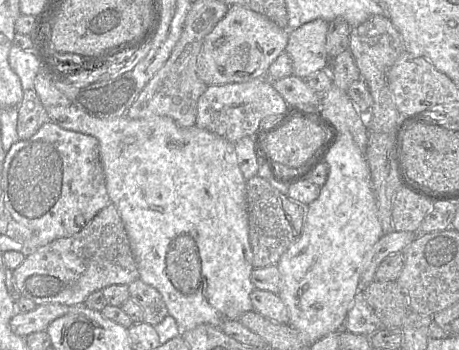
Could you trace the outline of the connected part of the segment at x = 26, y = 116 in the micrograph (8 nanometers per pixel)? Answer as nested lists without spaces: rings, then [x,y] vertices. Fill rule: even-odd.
[[[34,89],[24,91],[17,110],[17,134],[20,140],[31,138],[44,123],[51,121]]]

